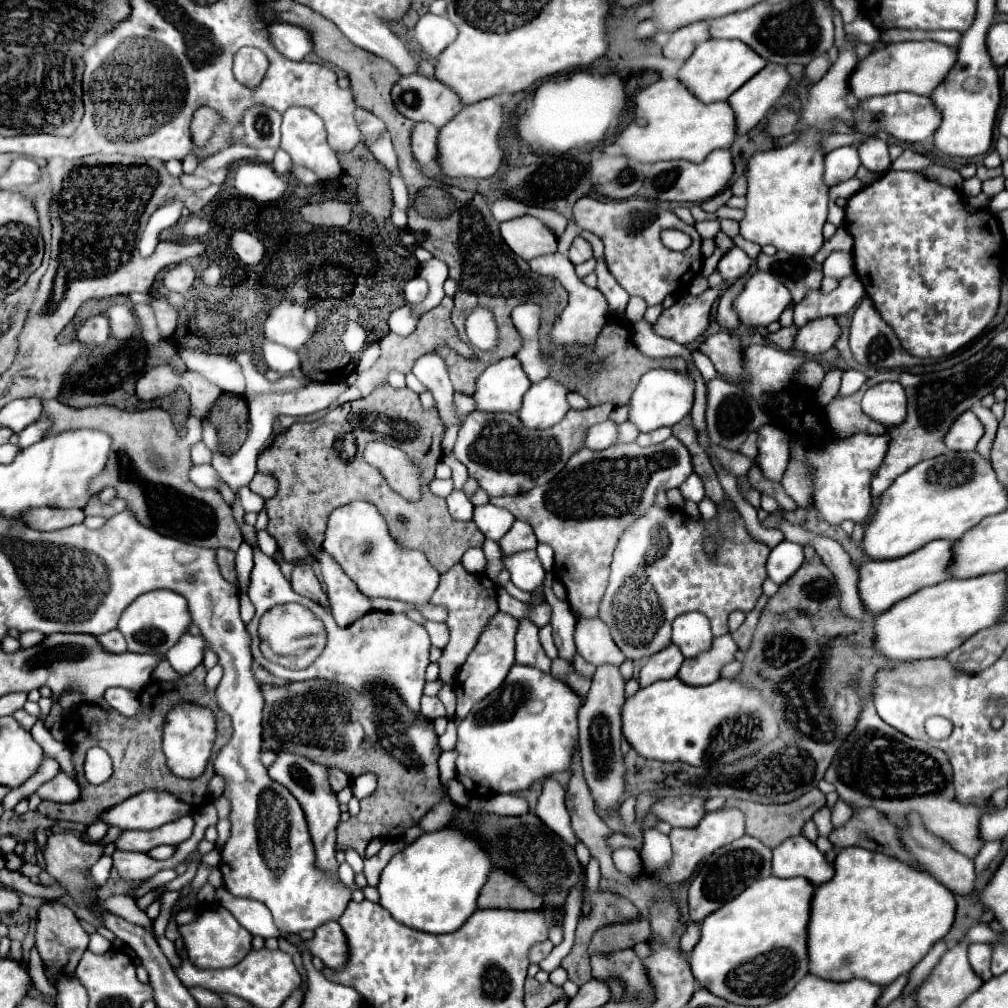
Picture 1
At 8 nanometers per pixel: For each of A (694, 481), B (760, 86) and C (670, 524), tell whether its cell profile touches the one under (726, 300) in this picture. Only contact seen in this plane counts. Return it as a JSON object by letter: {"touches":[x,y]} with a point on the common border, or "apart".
{"A":"apart","B":"apart","C":"apart"}

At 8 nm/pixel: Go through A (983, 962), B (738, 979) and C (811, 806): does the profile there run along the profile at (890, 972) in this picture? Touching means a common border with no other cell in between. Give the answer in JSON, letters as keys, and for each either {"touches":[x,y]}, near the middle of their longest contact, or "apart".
{"A":"apart","B":{"touches":[806,931]},"C":"apart"}

